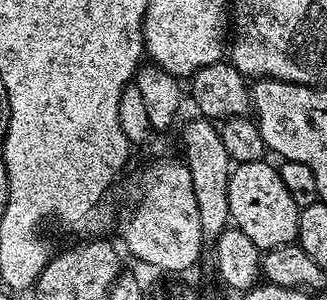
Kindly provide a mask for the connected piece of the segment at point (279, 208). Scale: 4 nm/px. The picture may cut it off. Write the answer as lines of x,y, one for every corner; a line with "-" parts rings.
266,159
257,162
235,164
229,178
230,223
240,228
261,250
296,243
297,222
300,208
294,204
293,197
281,180
278,167
267,164

